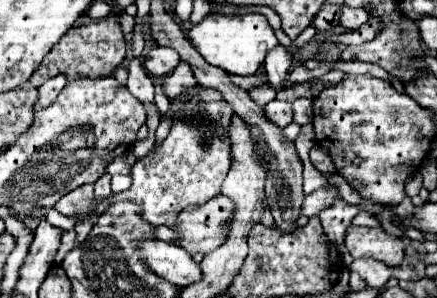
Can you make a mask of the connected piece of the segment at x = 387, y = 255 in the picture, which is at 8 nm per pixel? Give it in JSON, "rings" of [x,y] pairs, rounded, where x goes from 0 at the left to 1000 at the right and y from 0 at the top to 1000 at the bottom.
{"rings":[[[799,762],[789,829],[812,869],[844,862],[890,896],[918,889],[927,862],[927,822],[913,795],[876,775],[876,762]]]}

